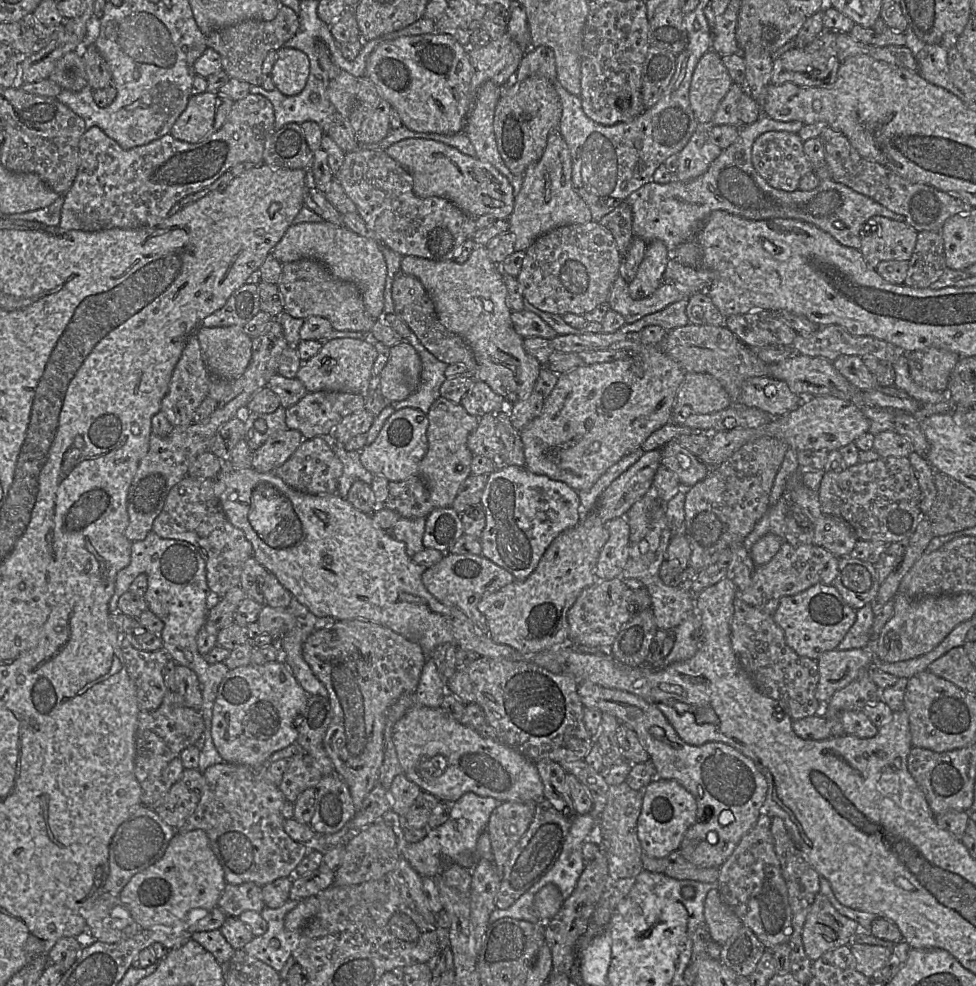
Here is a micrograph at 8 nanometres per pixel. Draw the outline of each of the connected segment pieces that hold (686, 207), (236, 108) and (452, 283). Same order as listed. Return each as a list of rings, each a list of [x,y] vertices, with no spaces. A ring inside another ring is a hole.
[[[762,115],[756,122],[740,127],[737,139],[711,163],[701,176],[689,180],[672,180],[666,184],[651,181],[630,194],[625,200],[633,211],[633,236],[647,243],[661,240],[669,252],[681,243],[696,238],[708,216],[716,210],[750,220],[788,218],[802,220],[831,234],[840,244],[860,249],[864,224],[874,216],[904,221],[904,216],[892,212],[875,200],[832,178],[820,181],[813,190],[792,192],[769,185],[755,170],[752,147],[755,140],[768,131],[797,133],[804,126],[801,121],[782,122]]]
[[[250,93],[235,101],[223,125],[198,143],[180,141],[166,134],[148,144],[123,149],[99,127],[91,127],[80,138],[79,168],[73,184],[63,194],[64,202],[58,226],[64,230],[87,232],[155,226],[168,217],[170,209],[182,198],[209,186],[236,164],[262,164],[264,145],[273,131],[274,110],[271,102],[262,95]]]
[[[476,245],[463,264],[454,260],[432,261],[412,255],[403,256],[400,270],[422,283],[433,301],[440,323],[469,345],[477,363],[474,381],[486,383],[511,405],[524,400],[534,391],[542,366],[525,351],[524,338],[513,328],[502,271],[490,260],[484,245]]]

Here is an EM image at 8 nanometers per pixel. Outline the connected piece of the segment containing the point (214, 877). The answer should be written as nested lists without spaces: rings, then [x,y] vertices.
[[[204,830],[177,832],[160,860],[136,873],[119,893],[119,899],[142,929],[158,929],[167,933],[184,933],[190,926],[217,907],[226,886],[223,868],[212,851]]]

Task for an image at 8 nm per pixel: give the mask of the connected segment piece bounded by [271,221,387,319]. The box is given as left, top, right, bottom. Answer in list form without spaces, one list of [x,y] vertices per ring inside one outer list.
[[[326,221],[304,222],[291,224],[271,250],[271,255],[281,264],[304,258],[319,261],[334,277],[352,283],[358,288],[365,310],[372,318],[378,319],[382,316],[387,265],[377,241],[360,236],[344,225]]]

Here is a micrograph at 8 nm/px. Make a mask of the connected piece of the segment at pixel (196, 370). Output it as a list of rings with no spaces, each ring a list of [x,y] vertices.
[[[193,335],[188,339],[182,351],[173,370],[168,391],[161,402],[160,410],[174,427],[193,424],[194,412],[208,396],[211,377],[203,361],[198,338]]]

